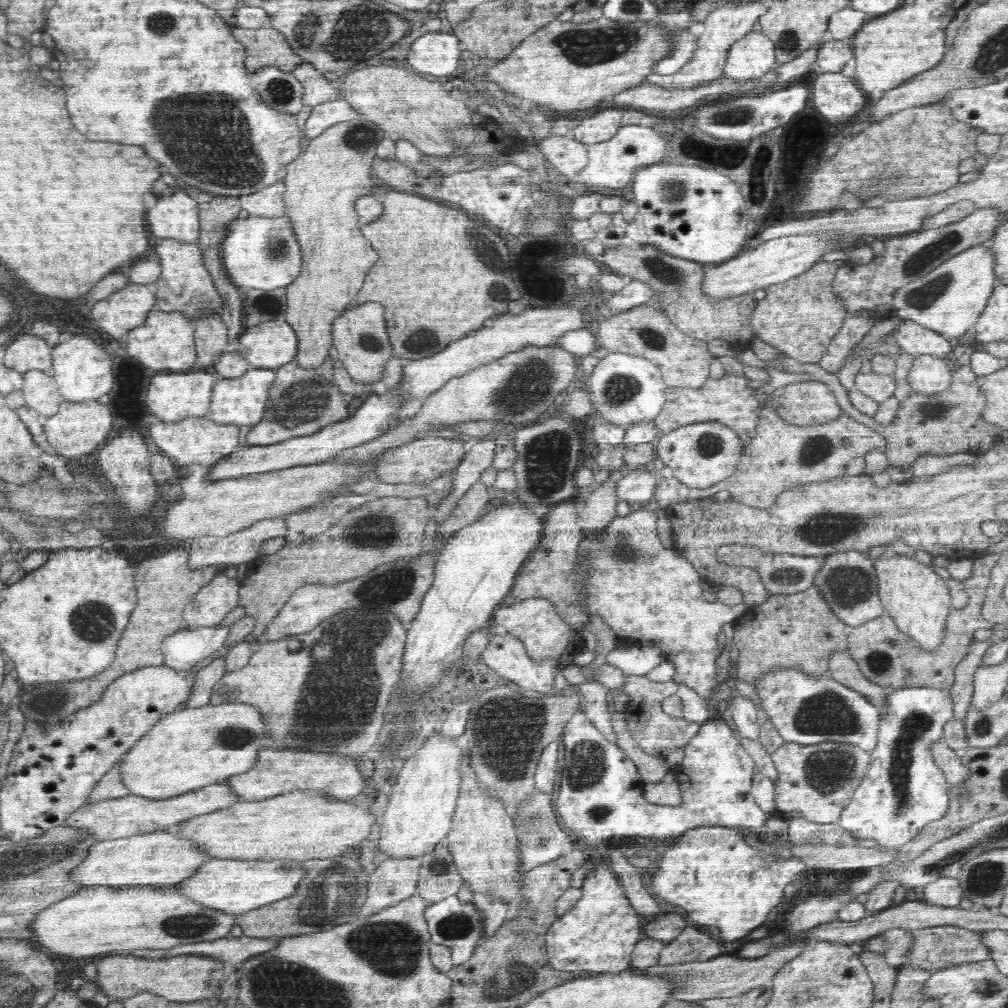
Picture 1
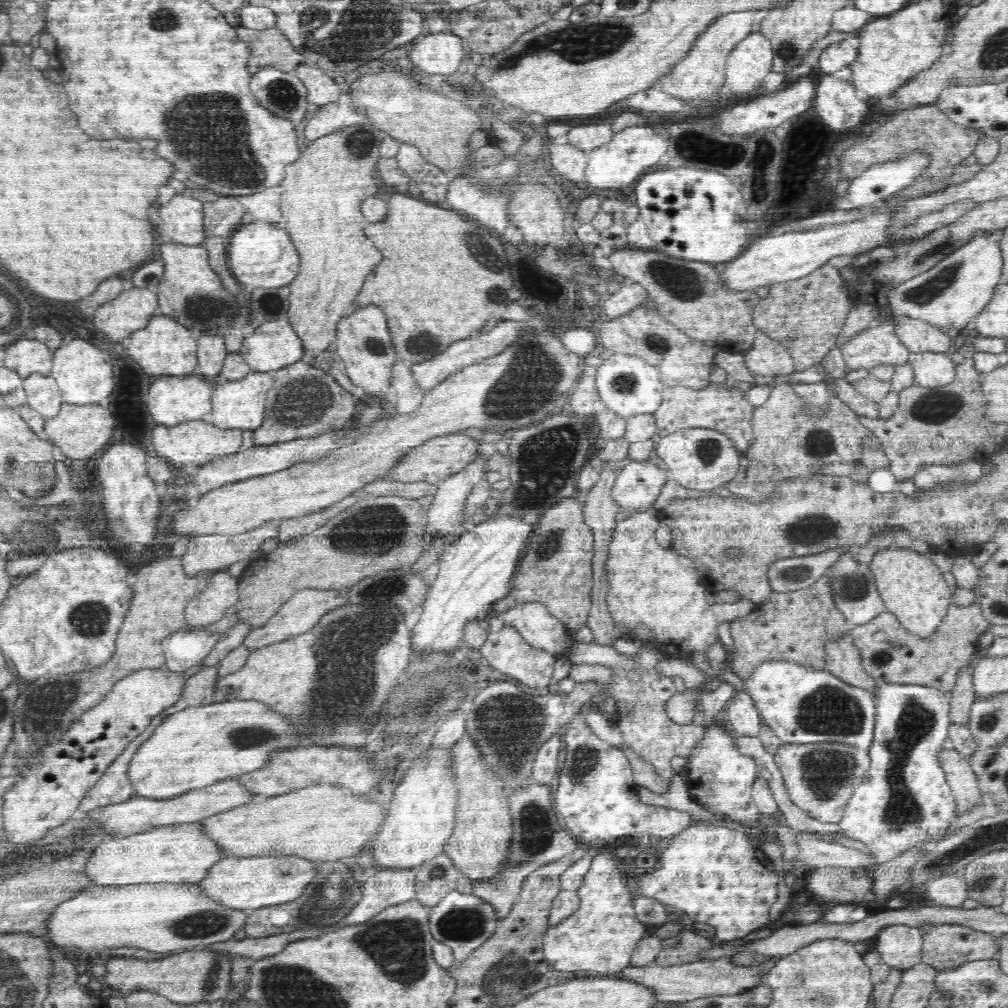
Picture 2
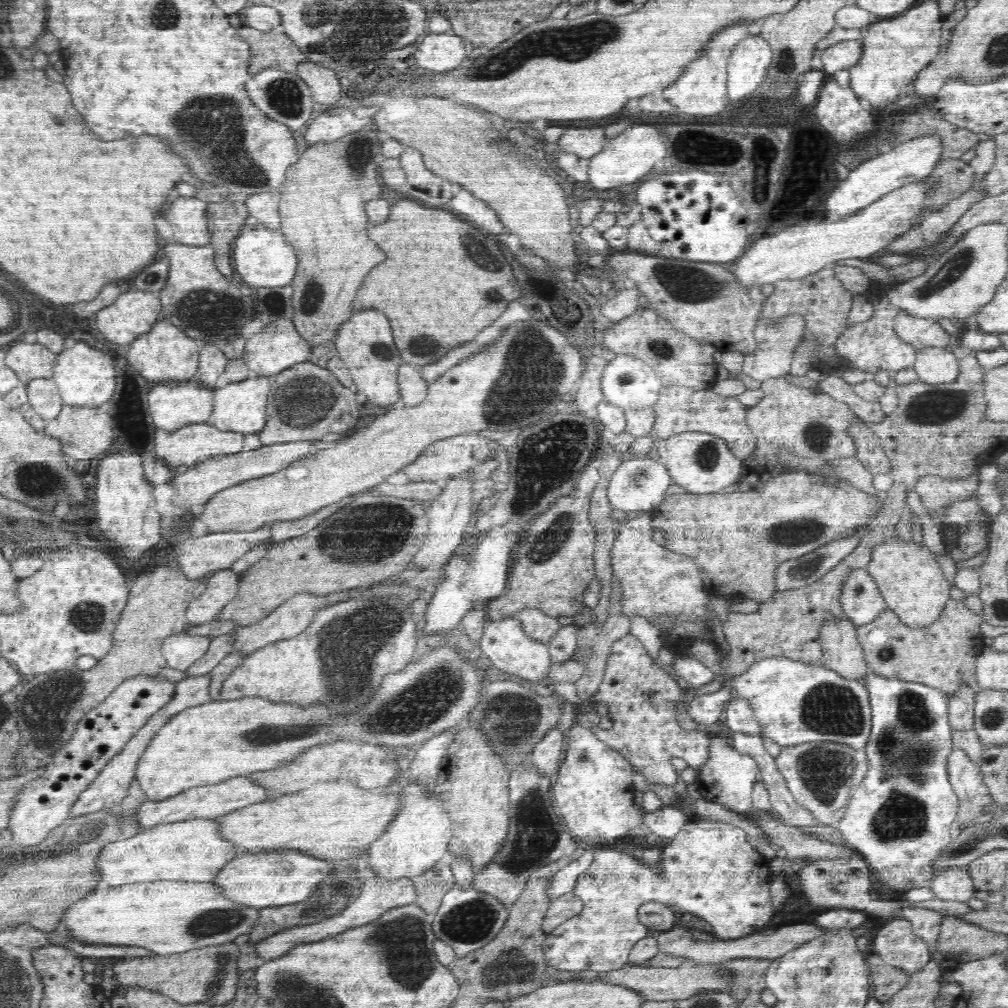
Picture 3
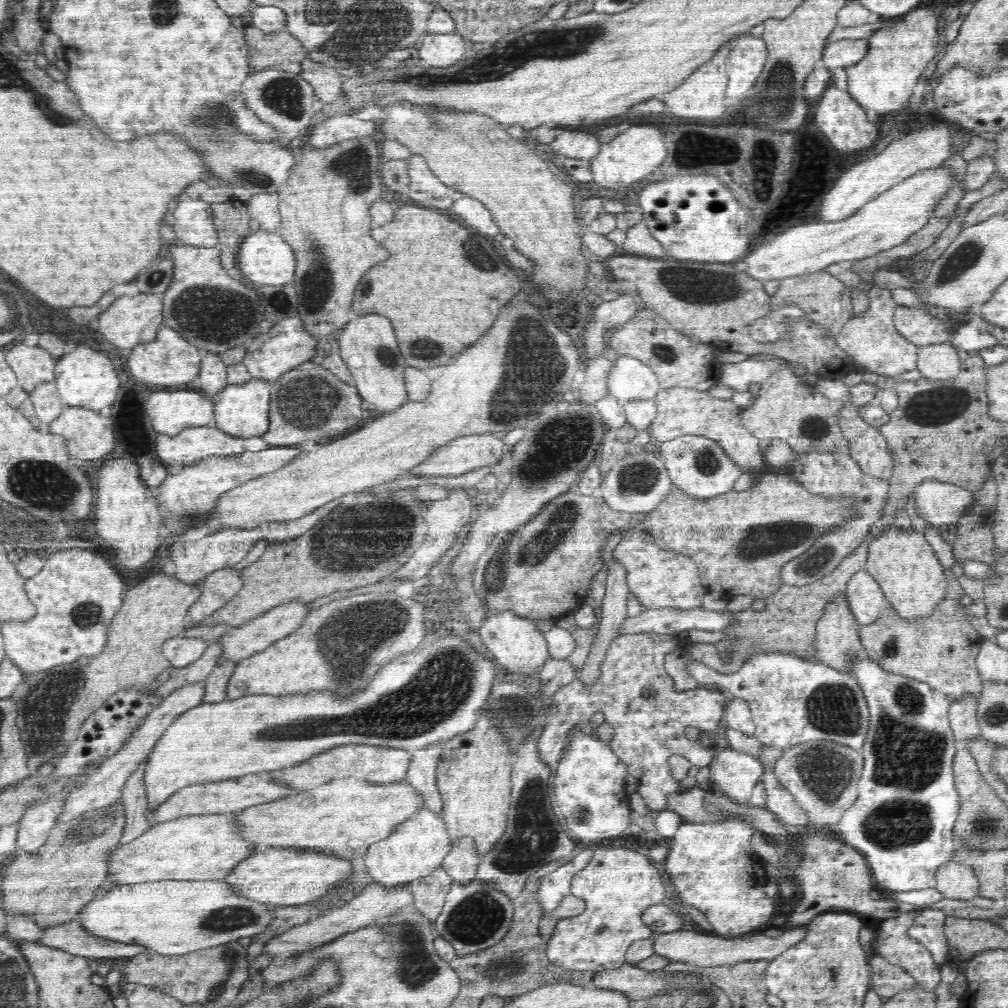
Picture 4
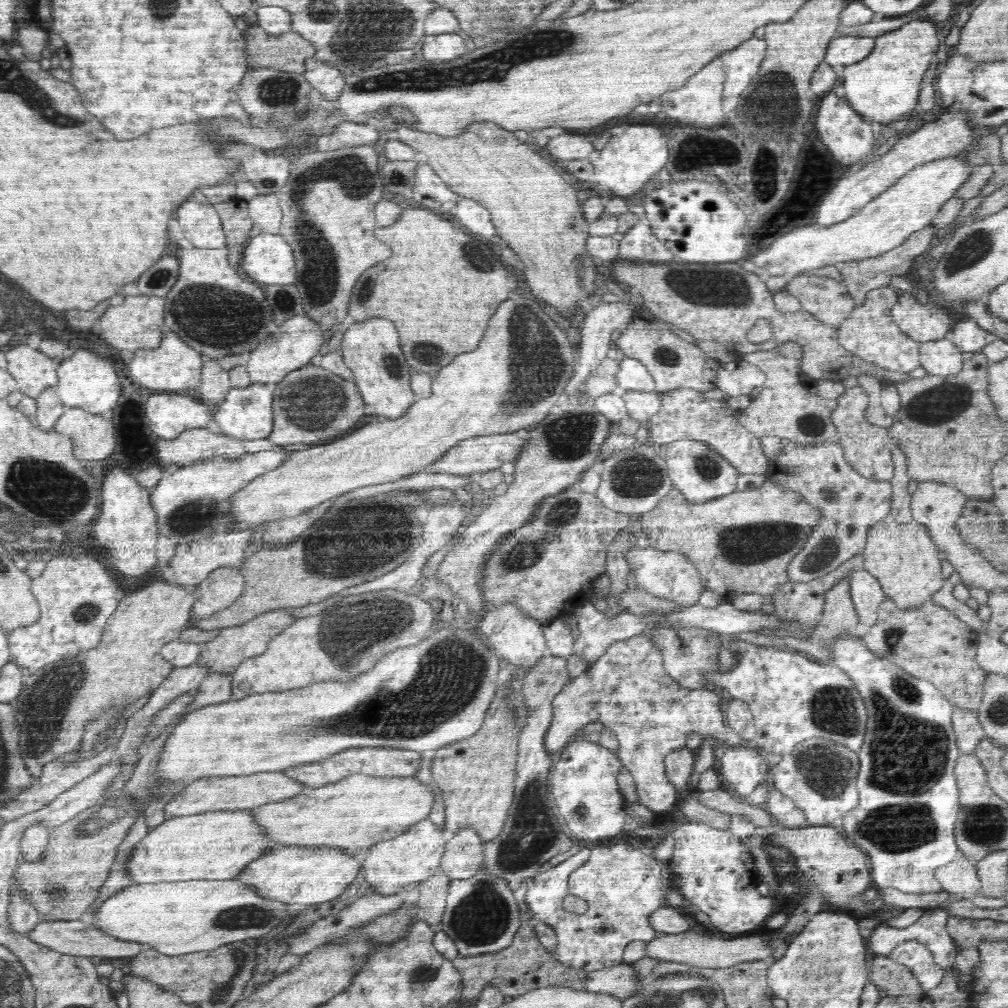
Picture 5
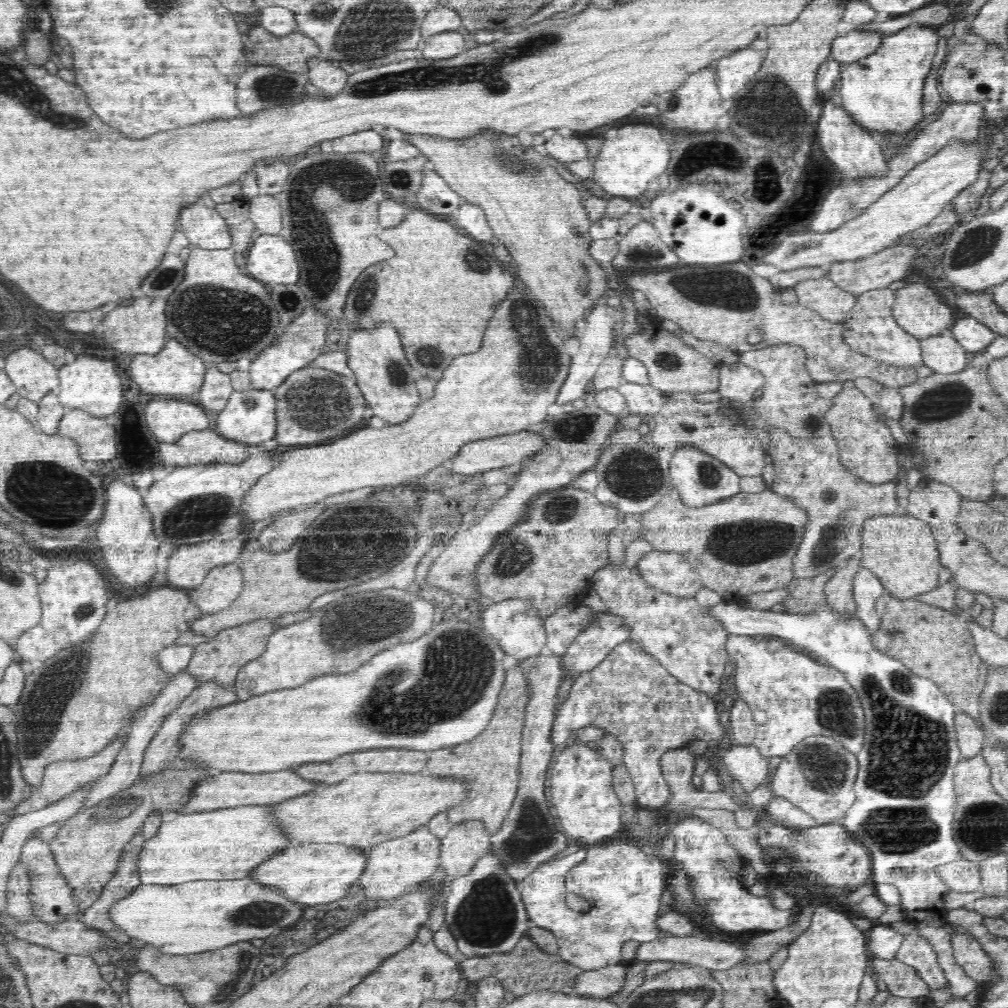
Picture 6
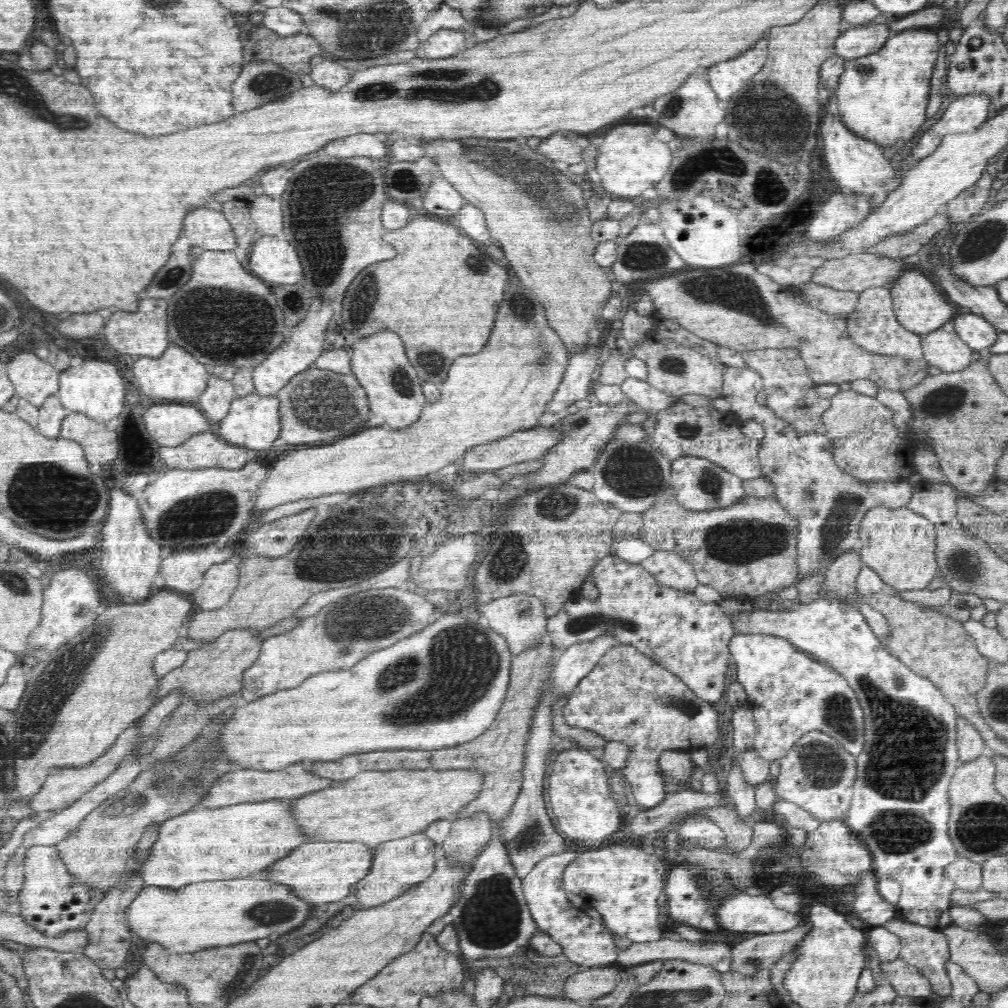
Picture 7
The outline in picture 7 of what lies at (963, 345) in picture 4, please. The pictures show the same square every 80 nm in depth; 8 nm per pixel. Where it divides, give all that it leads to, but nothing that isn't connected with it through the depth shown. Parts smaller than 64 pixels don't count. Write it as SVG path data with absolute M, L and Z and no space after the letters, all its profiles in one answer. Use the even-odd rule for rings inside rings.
M962 313L952 320L956 334L974 351L987 353L999 332L978 314Z

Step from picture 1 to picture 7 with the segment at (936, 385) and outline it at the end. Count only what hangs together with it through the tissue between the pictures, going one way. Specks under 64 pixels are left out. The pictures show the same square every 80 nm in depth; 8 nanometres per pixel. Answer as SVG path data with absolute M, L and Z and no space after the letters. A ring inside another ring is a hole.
M952 321L922 337L923 358L942 372L960 371L972 362L972 350L955 332Z

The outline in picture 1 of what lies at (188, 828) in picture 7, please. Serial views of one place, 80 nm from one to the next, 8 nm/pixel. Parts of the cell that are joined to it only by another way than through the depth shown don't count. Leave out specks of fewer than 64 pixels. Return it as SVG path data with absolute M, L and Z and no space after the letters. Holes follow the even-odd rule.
M150 832L150 834L136 834L124 838L96 841L89 849L86 858L69 874L70 882L77 882L82 887L94 886L162 886L162 884L178 884L192 876L209 858L205 852L198 852L196 844L188 840L180 840L176 834L170 832Z

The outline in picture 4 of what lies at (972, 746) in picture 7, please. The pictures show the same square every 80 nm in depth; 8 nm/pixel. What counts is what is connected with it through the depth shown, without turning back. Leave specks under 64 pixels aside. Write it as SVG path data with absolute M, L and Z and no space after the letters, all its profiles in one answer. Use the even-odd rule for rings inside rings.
M964 695L960 700L951 701L948 716L956 744L959 748L966 748L967 740L979 735L977 699Z

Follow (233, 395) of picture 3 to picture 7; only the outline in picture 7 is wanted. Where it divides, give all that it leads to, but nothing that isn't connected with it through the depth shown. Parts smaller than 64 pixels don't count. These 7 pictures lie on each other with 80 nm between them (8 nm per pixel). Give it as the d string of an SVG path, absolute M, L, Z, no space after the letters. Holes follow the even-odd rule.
M256 392L238 397L231 402L230 410L219 422L218 434L226 442L248 450L276 450L272 442L279 437L281 418L279 415L279 398L277 395L262 396Z

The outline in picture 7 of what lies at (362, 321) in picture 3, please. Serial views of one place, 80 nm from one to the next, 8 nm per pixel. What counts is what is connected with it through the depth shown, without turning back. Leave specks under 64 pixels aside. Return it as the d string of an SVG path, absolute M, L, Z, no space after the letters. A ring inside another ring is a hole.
M384 330L372 336L354 340L351 353L351 369L358 379L369 400L369 410L384 418L390 428L406 428L418 420L422 408L426 406L424 394L420 390L420 380L416 378L414 368L410 366L398 334Z

